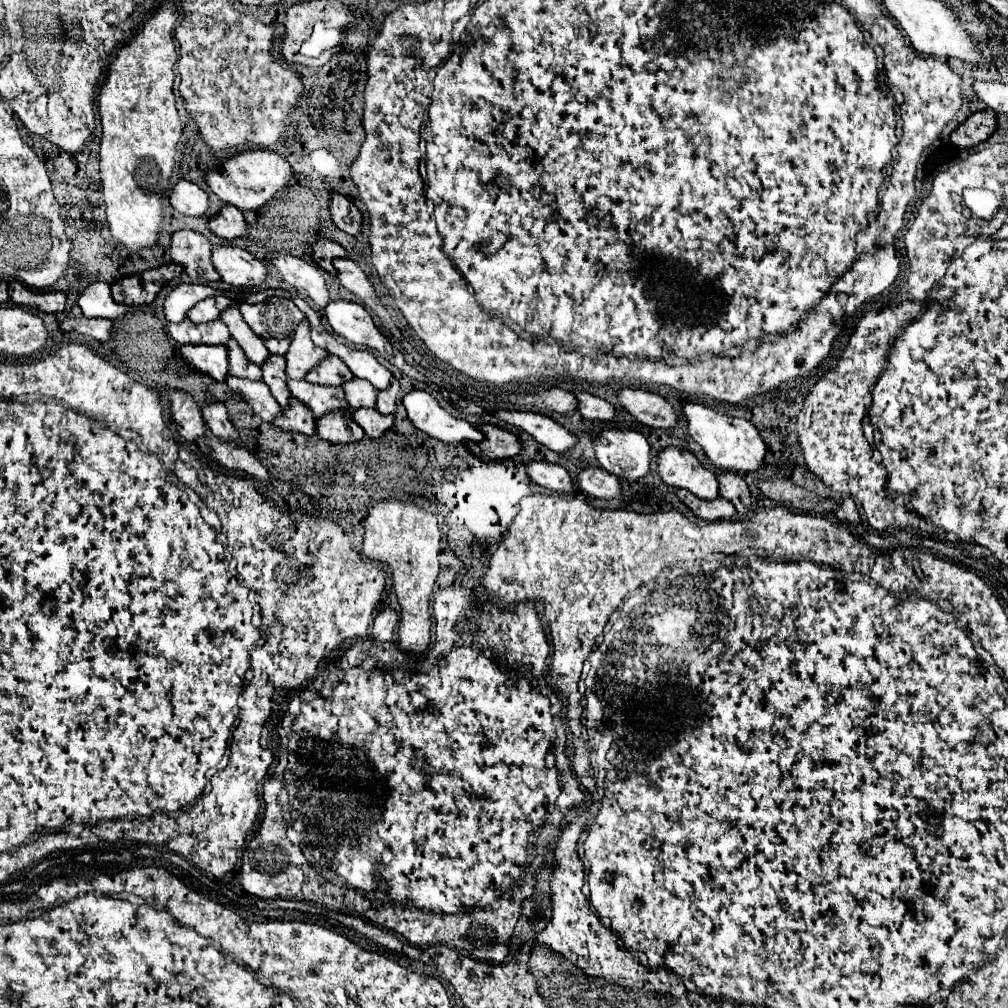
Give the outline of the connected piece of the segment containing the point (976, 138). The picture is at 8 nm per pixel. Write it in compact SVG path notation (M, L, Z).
M988 108L988 110L972 114L964 124L960 124L950 134L950 140L952 140L952 144L956 144L960 148L972 148L972 146L988 140L994 134L996 126L998 126L996 112L992 112Z

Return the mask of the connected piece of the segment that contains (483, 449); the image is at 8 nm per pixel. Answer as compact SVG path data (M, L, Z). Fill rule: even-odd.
M492 424L480 426L484 432L484 440L480 444L468 444L468 450L484 462L498 462L506 458L514 458L522 452L522 442L516 434L502 430Z

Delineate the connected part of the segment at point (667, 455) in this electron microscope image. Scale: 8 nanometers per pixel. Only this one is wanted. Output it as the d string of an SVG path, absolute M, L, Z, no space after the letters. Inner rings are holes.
M668 446L658 454L658 472L666 484L686 488L704 500L714 500L720 496L718 476L704 468L690 450L680 446Z

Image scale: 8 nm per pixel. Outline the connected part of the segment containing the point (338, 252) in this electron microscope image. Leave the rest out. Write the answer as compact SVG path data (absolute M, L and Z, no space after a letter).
M318 240L318 242L312 246L312 252L314 252L314 262L316 262L320 268L324 268L326 272L330 272L332 276L336 276L336 268L334 268L332 260L336 260L336 258L346 258L346 256L348 256L346 250L344 250L340 244L332 242L332 240Z

